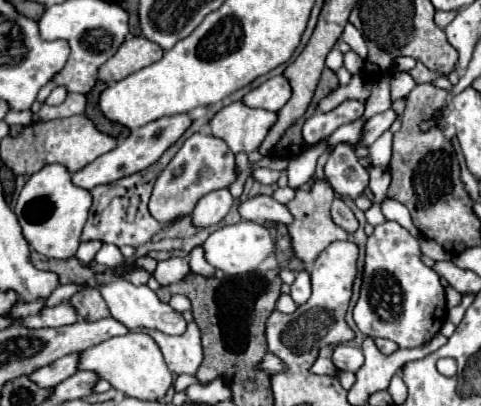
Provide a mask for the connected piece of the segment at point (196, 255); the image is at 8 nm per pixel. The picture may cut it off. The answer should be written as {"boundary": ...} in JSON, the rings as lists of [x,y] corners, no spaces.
{"boundary":[[[197,246],[197,248],[191,250],[191,254],[189,254],[189,266],[191,266],[191,272],[201,274],[201,276],[213,276],[215,274],[215,268],[205,260],[205,250],[201,246]]]}

